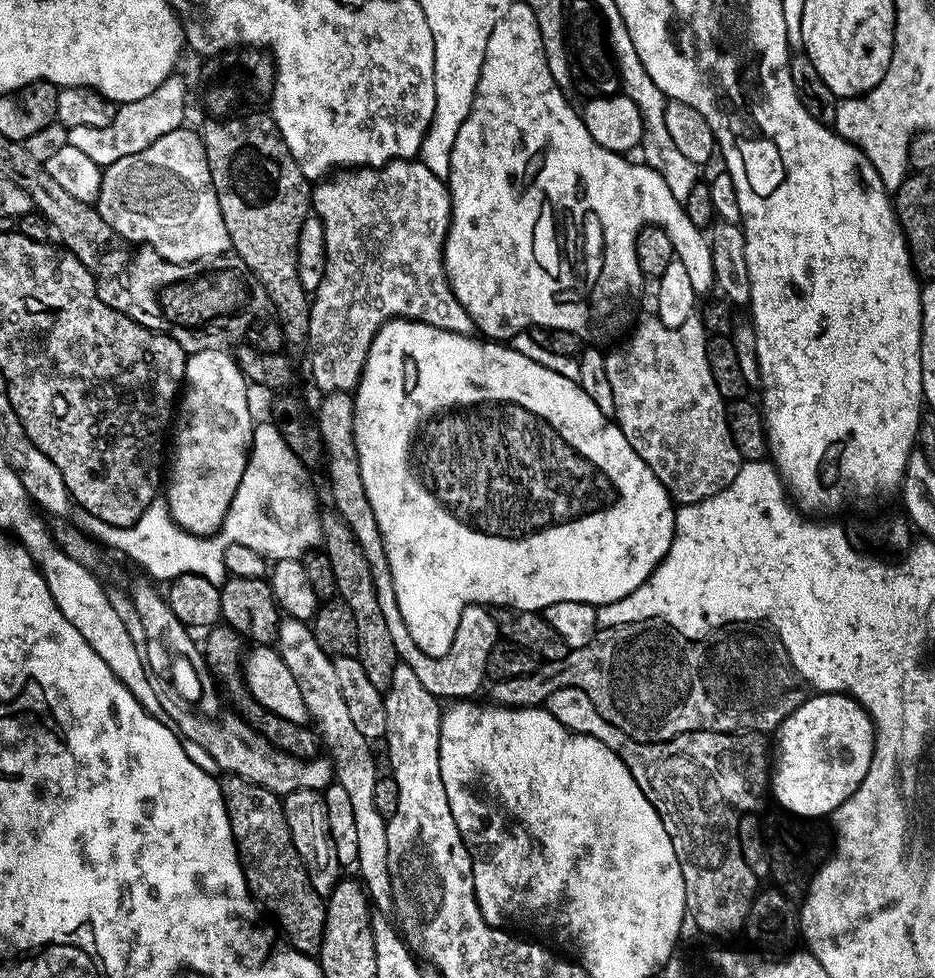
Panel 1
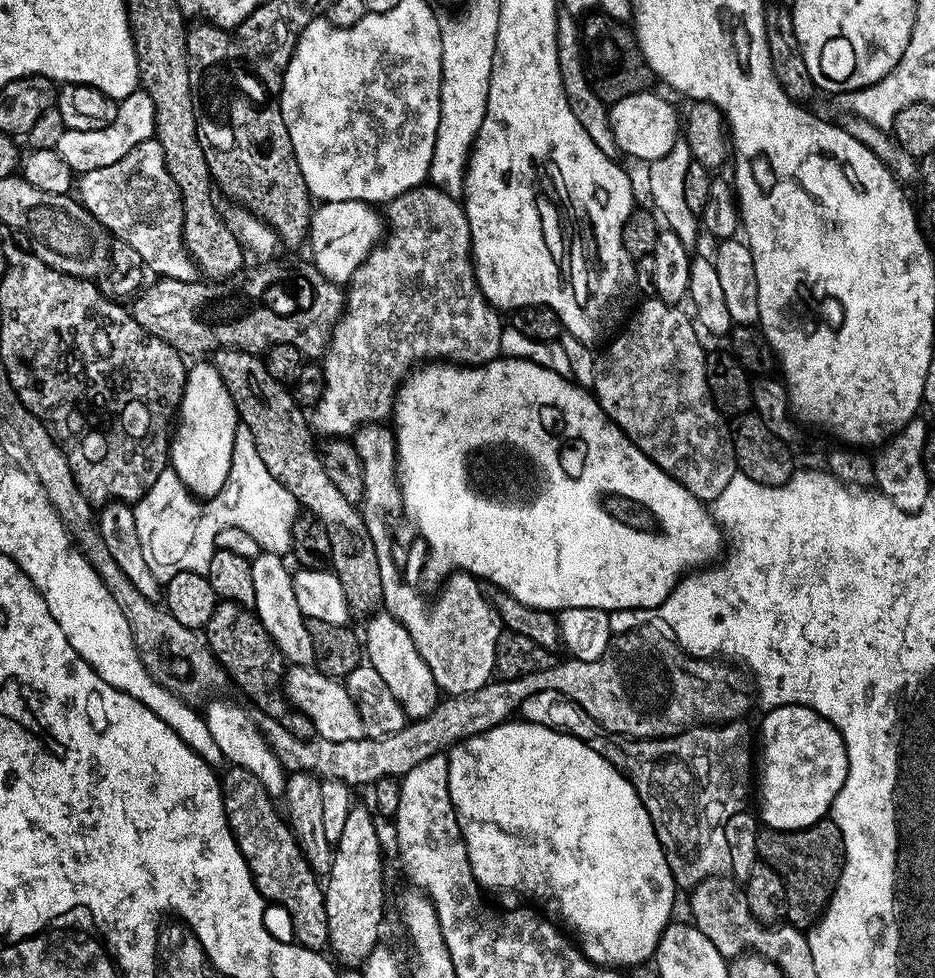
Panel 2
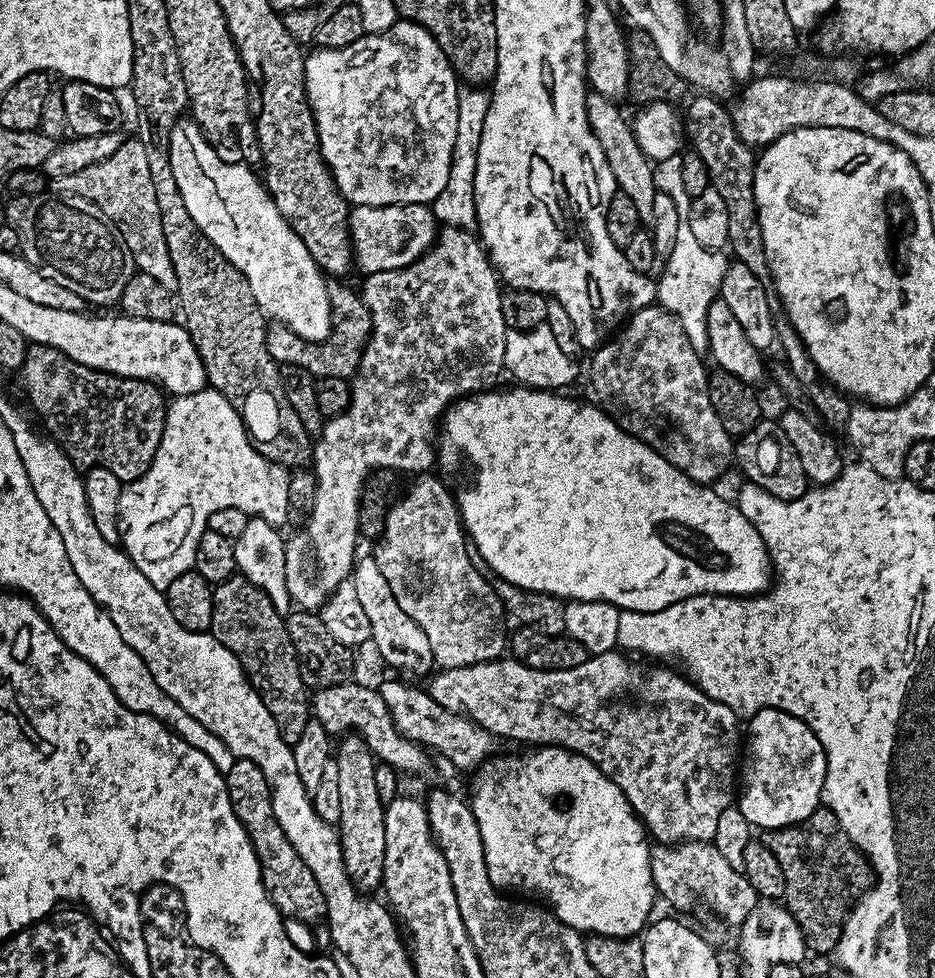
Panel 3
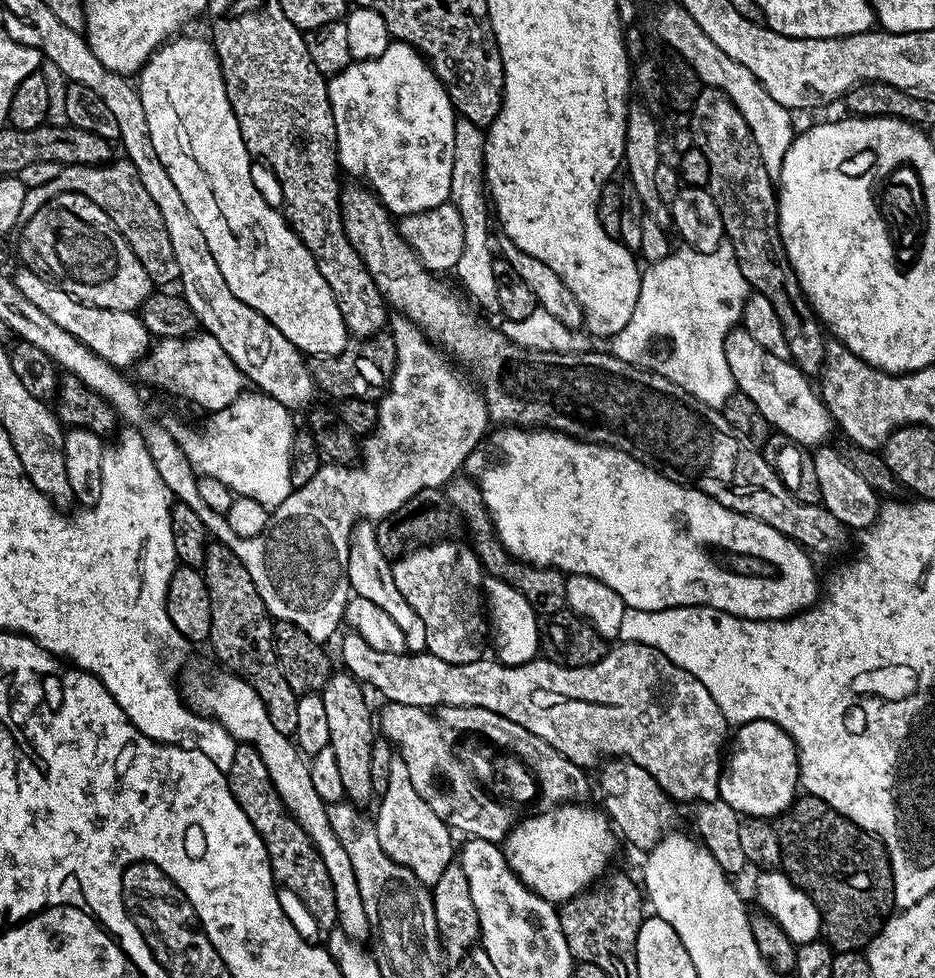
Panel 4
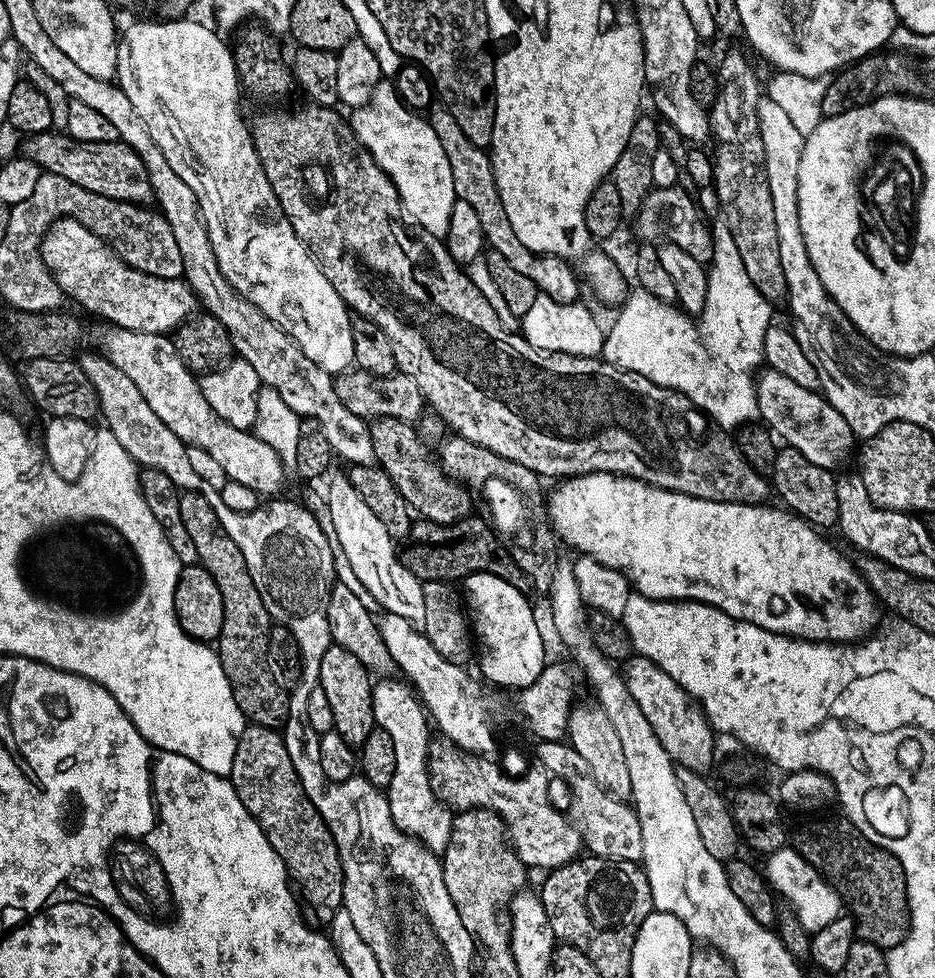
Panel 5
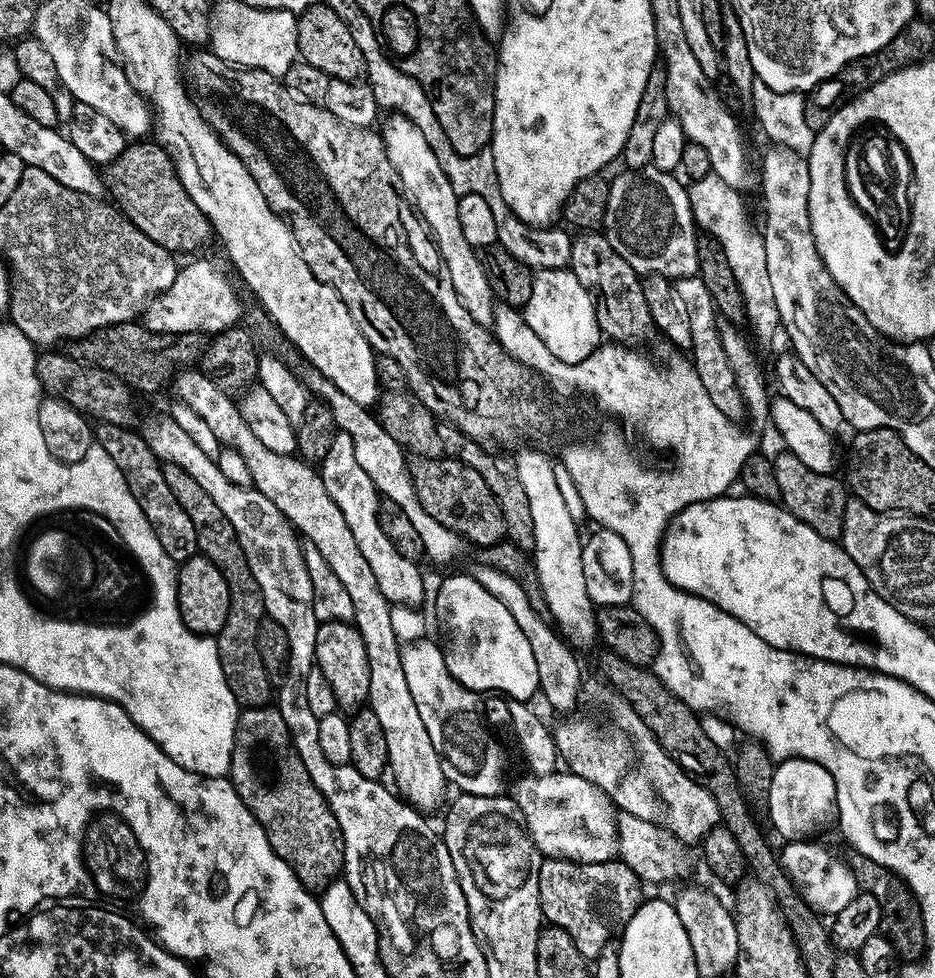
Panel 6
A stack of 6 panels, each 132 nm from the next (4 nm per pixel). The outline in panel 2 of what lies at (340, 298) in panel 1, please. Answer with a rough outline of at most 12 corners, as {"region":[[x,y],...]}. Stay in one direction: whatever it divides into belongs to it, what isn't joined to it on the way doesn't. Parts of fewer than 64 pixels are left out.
{"region":[[463,203],[386,205],[322,356],[311,427],[393,415],[421,362],[489,364],[505,325]]}

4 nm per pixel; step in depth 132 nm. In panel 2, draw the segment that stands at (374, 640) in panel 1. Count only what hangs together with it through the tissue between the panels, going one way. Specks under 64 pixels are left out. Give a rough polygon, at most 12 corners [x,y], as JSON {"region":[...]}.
{"region":[[259,355],[218,374],[266,469],[326,526],[351,615],[384,598],[359,507],[326,475],[305,409]]}

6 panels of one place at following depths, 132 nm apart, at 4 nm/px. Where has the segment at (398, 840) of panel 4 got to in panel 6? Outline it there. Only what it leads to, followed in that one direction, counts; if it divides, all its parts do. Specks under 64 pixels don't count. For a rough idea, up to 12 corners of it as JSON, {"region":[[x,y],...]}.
{"region":[[418,706],[372,709],[390,776],[417,810],[443,805],[446,781]]}

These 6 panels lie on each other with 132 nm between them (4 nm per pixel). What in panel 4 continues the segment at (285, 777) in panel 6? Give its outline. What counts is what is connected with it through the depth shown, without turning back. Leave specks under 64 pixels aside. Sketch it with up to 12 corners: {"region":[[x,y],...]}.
{"region":[[237,743],[226,775],[264,839],[273,880],[335,929],[330,874],[284,807],[262,754]]}

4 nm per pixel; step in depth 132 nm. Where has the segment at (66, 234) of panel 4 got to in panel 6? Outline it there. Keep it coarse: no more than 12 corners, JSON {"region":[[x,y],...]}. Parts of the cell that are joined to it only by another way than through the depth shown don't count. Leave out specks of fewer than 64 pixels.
{"region":[[208,260],[148,301],[151,332],[215,334],[241,323],[232,284]]}

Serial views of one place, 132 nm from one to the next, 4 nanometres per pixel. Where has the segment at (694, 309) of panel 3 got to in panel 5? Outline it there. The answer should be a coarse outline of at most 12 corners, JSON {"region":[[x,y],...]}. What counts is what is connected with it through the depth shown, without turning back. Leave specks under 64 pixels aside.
{"region":[[717,239],[698,316],[636,286],[602,359],[736,430],[773,305]]}

